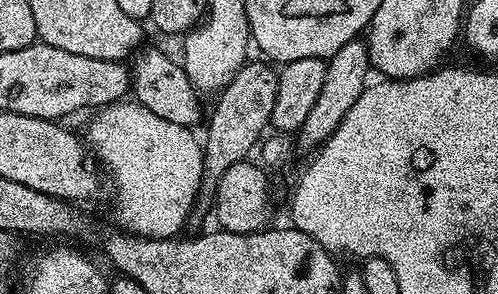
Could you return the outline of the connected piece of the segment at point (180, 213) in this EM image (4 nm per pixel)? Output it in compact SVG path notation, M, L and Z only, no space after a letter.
M125 99L123 101L115 101L113 105L106 105L103 109L91 114L92 122L88 125L87 144L90 146L97 162L102 166L105 174L112 173L112 177L116 180L116 221L121 230L125 233L135 233L138 237L149 237L150 239L162 239L167 241L175 238L181 232L180 228L188 221L188 216L193 216L196 207L196 196L200 190L200 184L204 178L204 146L199 136L195 137L192 129L182 127L178 123L169 123L167 119L154 115L154 111L146 111L146 107L142 107L134 99Z

